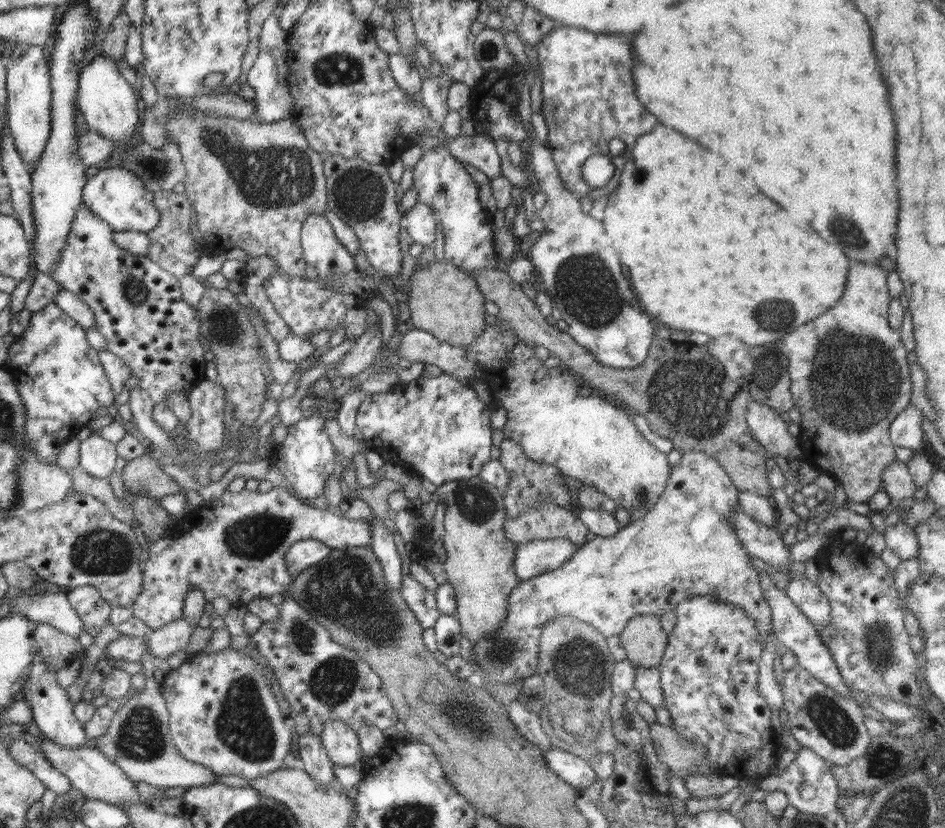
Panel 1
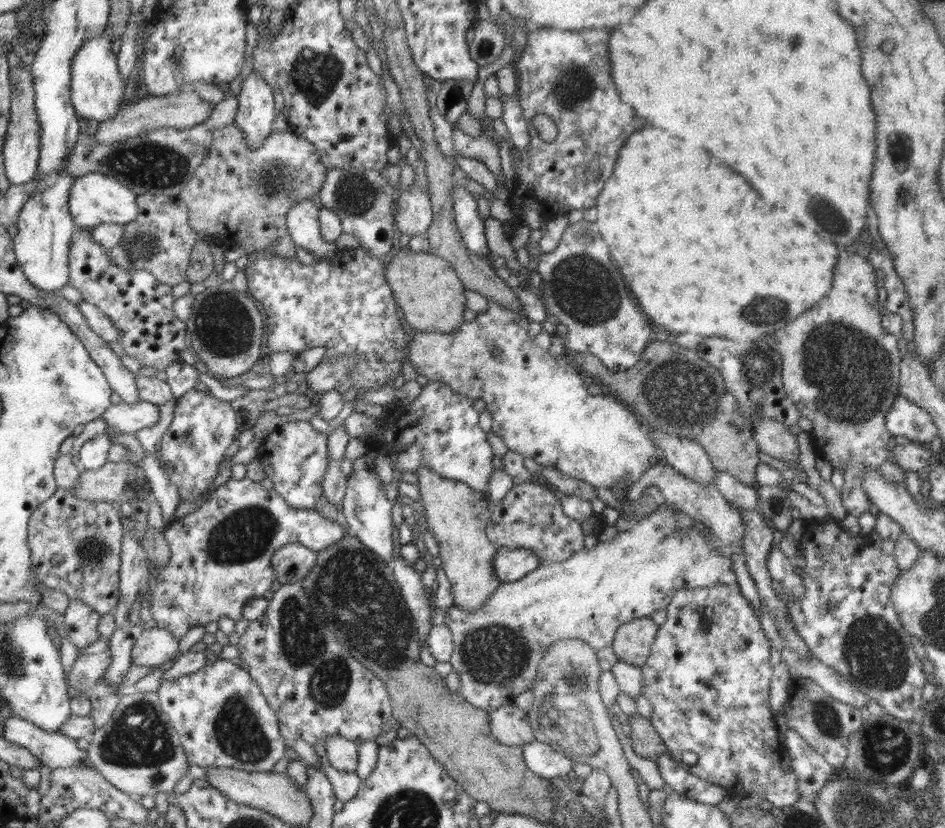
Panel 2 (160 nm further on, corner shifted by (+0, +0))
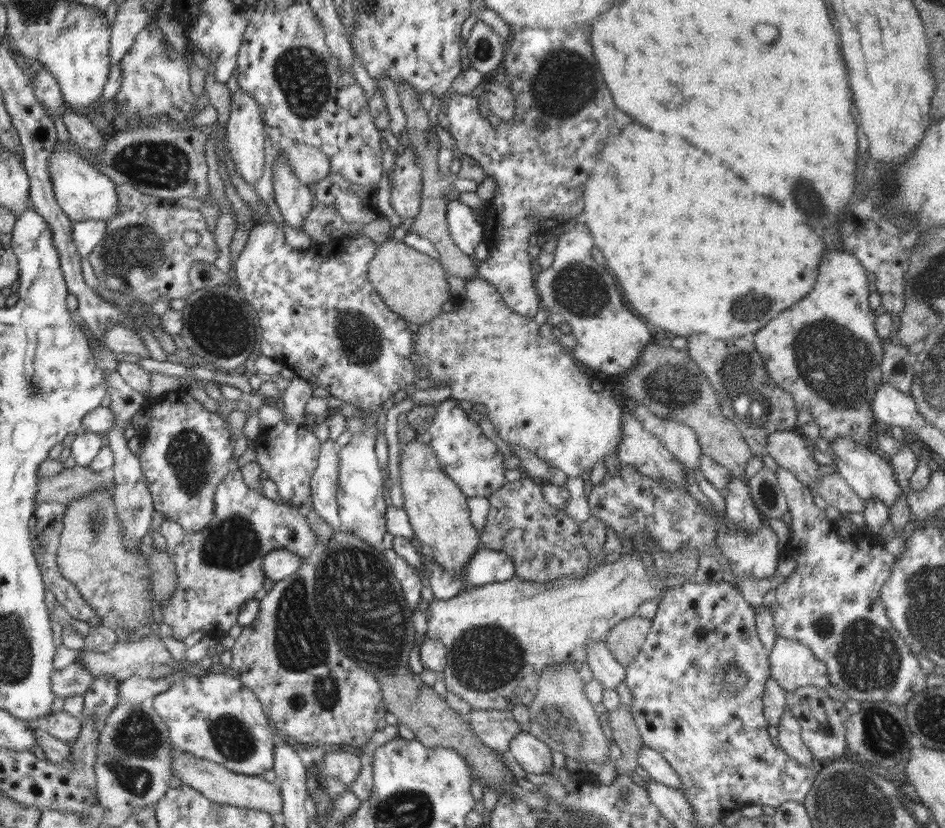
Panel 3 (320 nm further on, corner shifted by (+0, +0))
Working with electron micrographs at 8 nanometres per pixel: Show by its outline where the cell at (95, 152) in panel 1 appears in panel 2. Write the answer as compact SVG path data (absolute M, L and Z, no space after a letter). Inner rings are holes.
M180 90L162 96L140 95L137 100L128 105L122 103L113 117L99 122L94 136L98 144L118 144L125 140L139 137L145 132L150 132L164 127L188 128L204 122L212 112L214 104L202 100L198 94L189 90Z

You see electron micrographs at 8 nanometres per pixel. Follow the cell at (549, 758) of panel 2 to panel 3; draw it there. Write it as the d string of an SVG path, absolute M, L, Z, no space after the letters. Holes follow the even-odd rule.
M522 731L512 737L508 753L526 772L547 773L552 762L551 748L533 734Z

